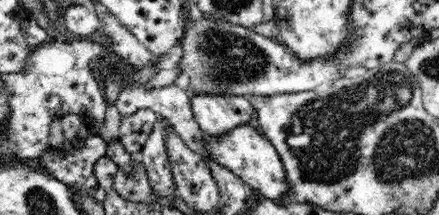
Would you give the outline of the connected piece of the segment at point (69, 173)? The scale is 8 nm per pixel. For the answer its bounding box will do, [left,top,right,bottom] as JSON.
[37,134,107,194]

